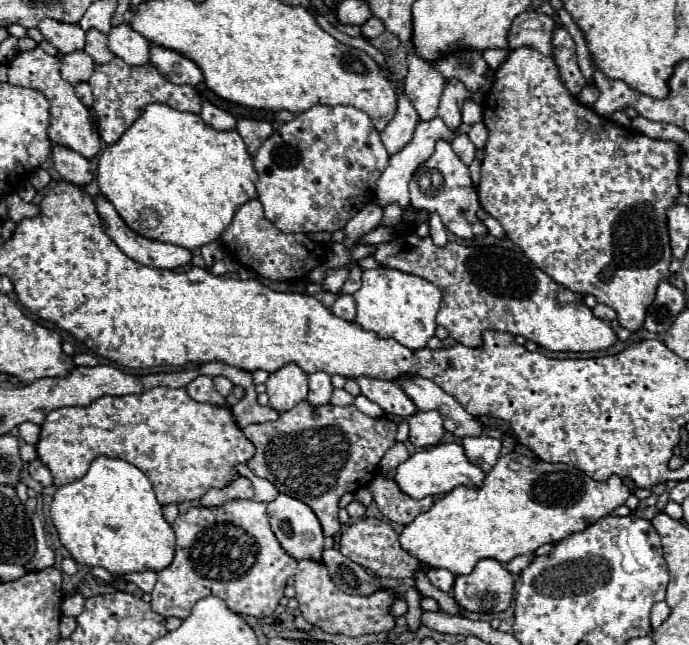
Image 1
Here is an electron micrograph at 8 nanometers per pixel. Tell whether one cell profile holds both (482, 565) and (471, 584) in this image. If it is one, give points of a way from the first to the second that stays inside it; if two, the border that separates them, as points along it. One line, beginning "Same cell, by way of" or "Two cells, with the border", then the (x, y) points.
Same cell, by way of (480, 575)

